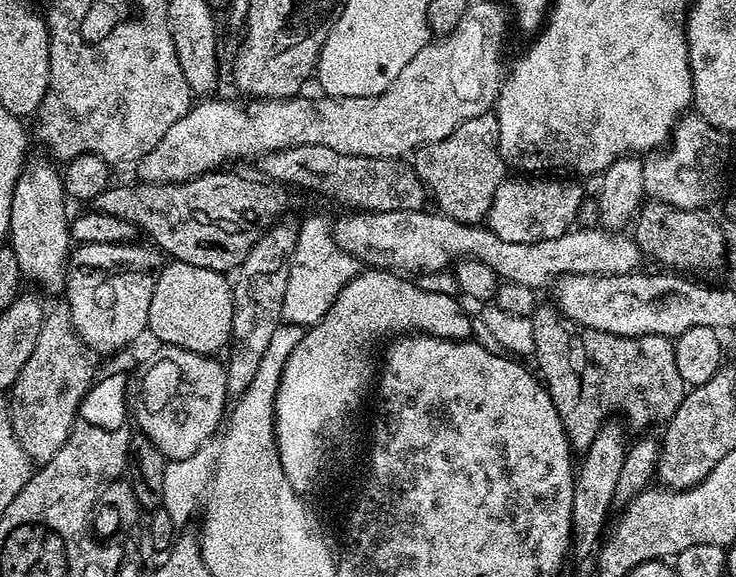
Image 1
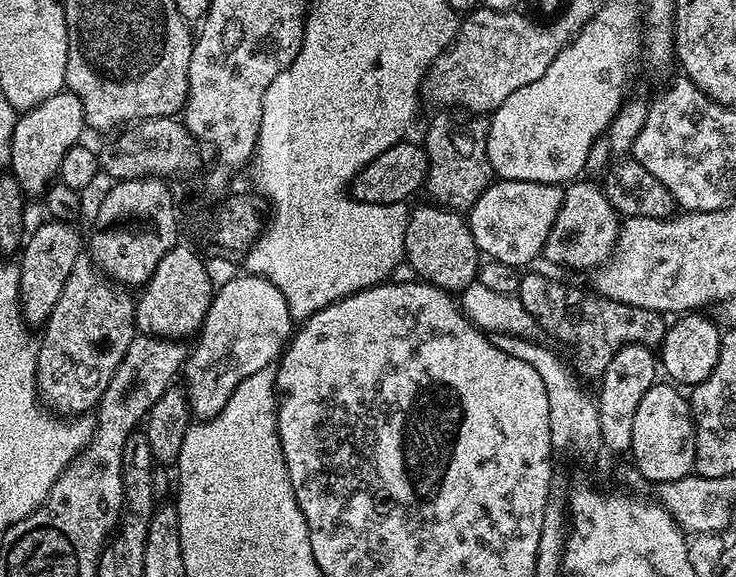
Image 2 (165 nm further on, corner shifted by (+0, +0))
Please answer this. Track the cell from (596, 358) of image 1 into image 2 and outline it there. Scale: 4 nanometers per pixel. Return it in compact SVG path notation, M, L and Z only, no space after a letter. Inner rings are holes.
M525 271L520 278L518 295L522 306L540 324L541 333L553 336L560 344L572 344L580 363L581 377L600 378L612 356L628 344L644 344L655 349L668 332L665 317L654 310L614 302L599 294L584 296L580 288L567 288L560 280L551 280L540 272Z

